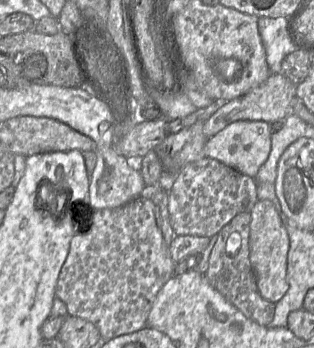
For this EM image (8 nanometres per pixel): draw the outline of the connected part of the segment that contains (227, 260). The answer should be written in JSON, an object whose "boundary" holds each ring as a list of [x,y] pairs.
{"boundary":[[[245,211],[234,216],[220,230],[205,275],[210,284],[246,317],[260,325],[268,326],[274,317],[276,306],[275,303],[263,298],[258,290],[249,257],[250,223],[251,213]]]}

